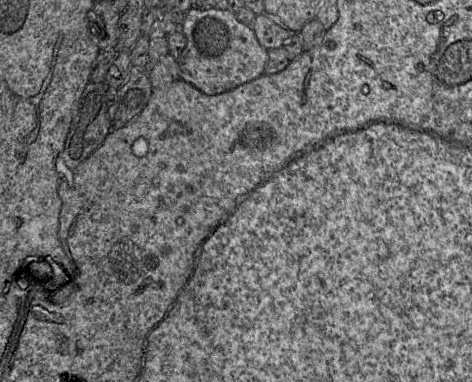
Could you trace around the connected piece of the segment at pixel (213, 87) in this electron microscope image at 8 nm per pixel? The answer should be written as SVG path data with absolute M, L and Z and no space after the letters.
M190 8L183 16L182 30L187 39L178 61L180 79L206 95L217 95L250 82L262 74L268 50L258 42L252 28L238 21L229 10Z

